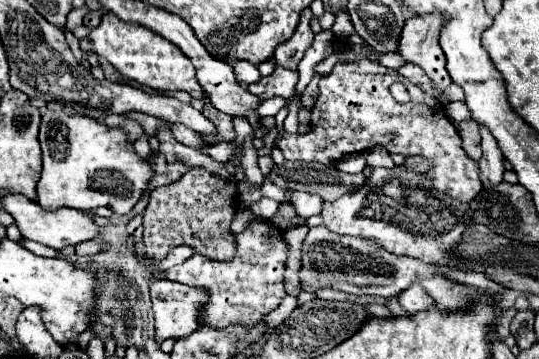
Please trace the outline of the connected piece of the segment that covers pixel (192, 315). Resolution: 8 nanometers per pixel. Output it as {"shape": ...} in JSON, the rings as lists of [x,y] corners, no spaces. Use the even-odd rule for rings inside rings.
{"shape":[[[157,279],[151,283],[151,301],[155,313],[155,335],[157,341],[163,341],[167,337],[185,337],[199,327],[199,307],[207,303],[207,295],[205,291],[199,291],[199,287],[171,283],[169,279]]]}

